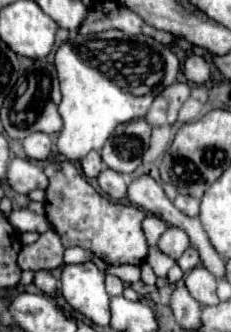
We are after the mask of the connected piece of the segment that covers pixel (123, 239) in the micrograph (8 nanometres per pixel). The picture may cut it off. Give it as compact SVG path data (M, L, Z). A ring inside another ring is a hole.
M50 162L44 168L48 176L46 188L46 218L50 220L54 232L60 236L66 248L80 246L108 264L134 264L140 266L148 256L148 244L142 230L142 220L146 212L136 206L116 204L106 196L98 194L78 172L78 168L64 162Z

